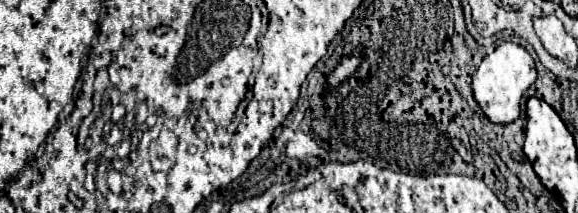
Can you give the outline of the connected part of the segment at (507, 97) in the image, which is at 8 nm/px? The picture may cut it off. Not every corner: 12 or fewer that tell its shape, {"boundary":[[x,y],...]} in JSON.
{"boundary":[[502,43],[472,77],[474,99],[498,125],[518,119],[536,81],[530,53]]}

